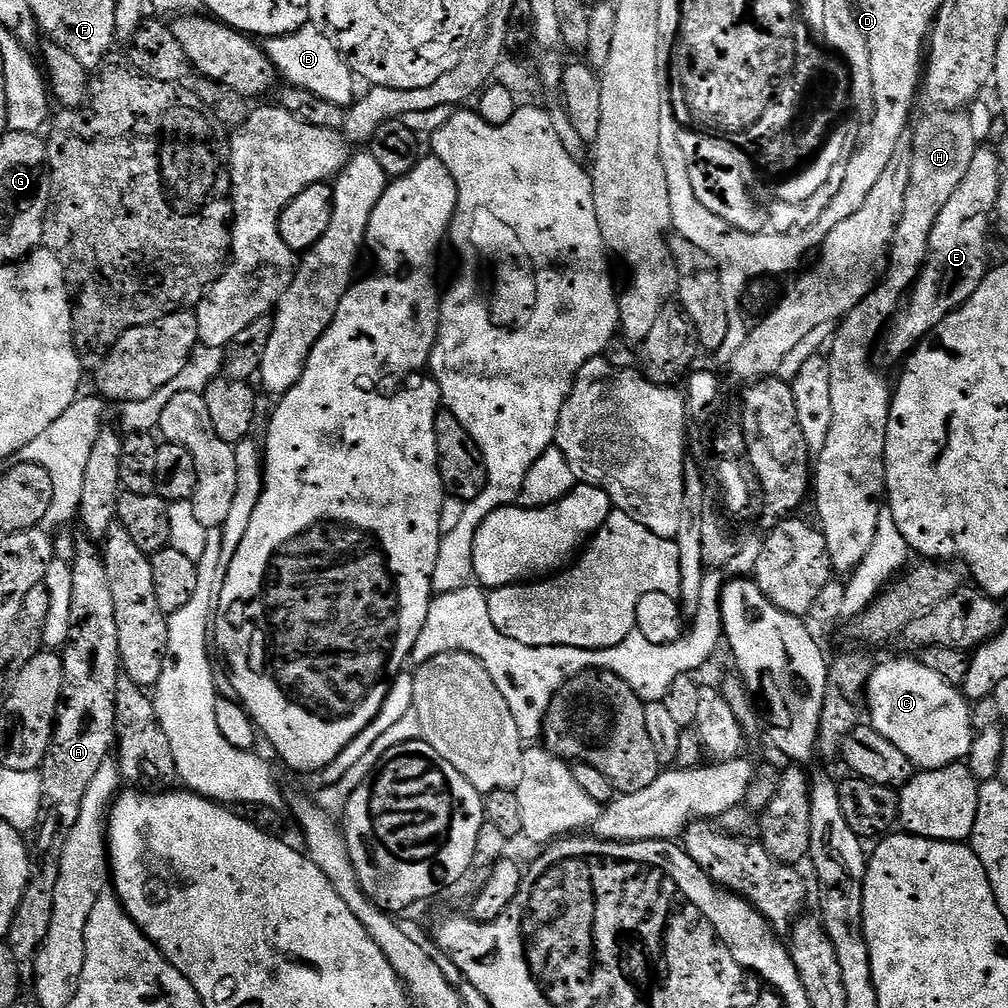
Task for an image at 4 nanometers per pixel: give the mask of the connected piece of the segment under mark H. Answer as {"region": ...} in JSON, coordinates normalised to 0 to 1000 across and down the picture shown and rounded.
{"region":[[[925,109],[922,112],[922,115],[917,115],[910,121],[909,128],[907,128],[907,123],[903,131],[905,155],[903,154],[901,165],[897,207],[893,212],[892,220],[889,221],[889,230],[885,233],[883,249],[879,254],[879,265],[876,267],[877,279],[874,282],[872,279],[865,289],[859,292],[859,296],[855,296],[854,302],[847,304],[847,308],[840,310],[832,318],[819,349],[819,356],[823,363],[825,418],[817,440],[812,446],[811,452],[813,453],[811,456],[809,453],[808,456],[808,492],[810,488],[810,508],[813,511],[812,523],[817,529],[821,539],[825,566],[829,569],[833,567],[844,569],[855,558],[855,554],[859,554],[869,533],[871,518],[875,515],[875,497],[879,492],[877,451],[879,450],[879,423],[883,415],[886,386],[883,384],[883,377],[881,381],[880,375],[871,366],[865,365],[865,344],[868,343],[872,333],[874,336],[875,330],[882,324],[883,318],[893,309],[899,295],[904,291],[906,283],[913,274],[913,267],[916,266],[917,259],[921,255],[923,228],[935,204],[938,204],[938,196],[942,196],[942,192],[946,192],[946,188],[950,187],[950,181],[954,181],[954,176],[962,165],[962,157],[966,155],[970,146],[969,128],[964,127],[961,116],[955,110]]]}

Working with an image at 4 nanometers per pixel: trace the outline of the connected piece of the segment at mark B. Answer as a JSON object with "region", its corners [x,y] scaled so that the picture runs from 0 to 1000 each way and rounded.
{"region":[[[303,26],[283,36],[271,36],[265,41],[264,51],[275,72],[281,78],[283,75],[286,78],[283,80],[289,86],[308,89],[308,93],[312,93],[316,99],[331,101],[340,108],[344,108],[354,98],[354,76],[322,29]]]}

